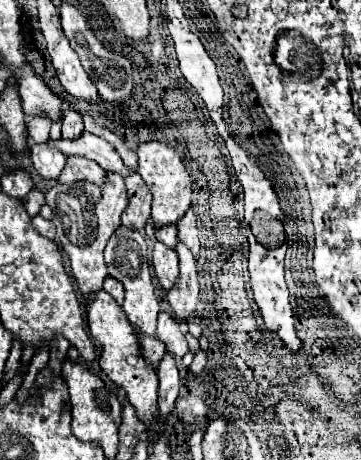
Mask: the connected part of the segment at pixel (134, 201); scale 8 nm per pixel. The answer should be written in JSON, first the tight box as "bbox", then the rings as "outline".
{"bbox":[122,174,152,232],"outline":[[[138,174],[126,176],[124,182],[126,182],[126,190],[128,190],[128,204],[122,214],[122,224],[126,228],[144,232],[144,226],[150,218],[150,204],[152,204],[150,190],[146,188],[144,180]]]}

